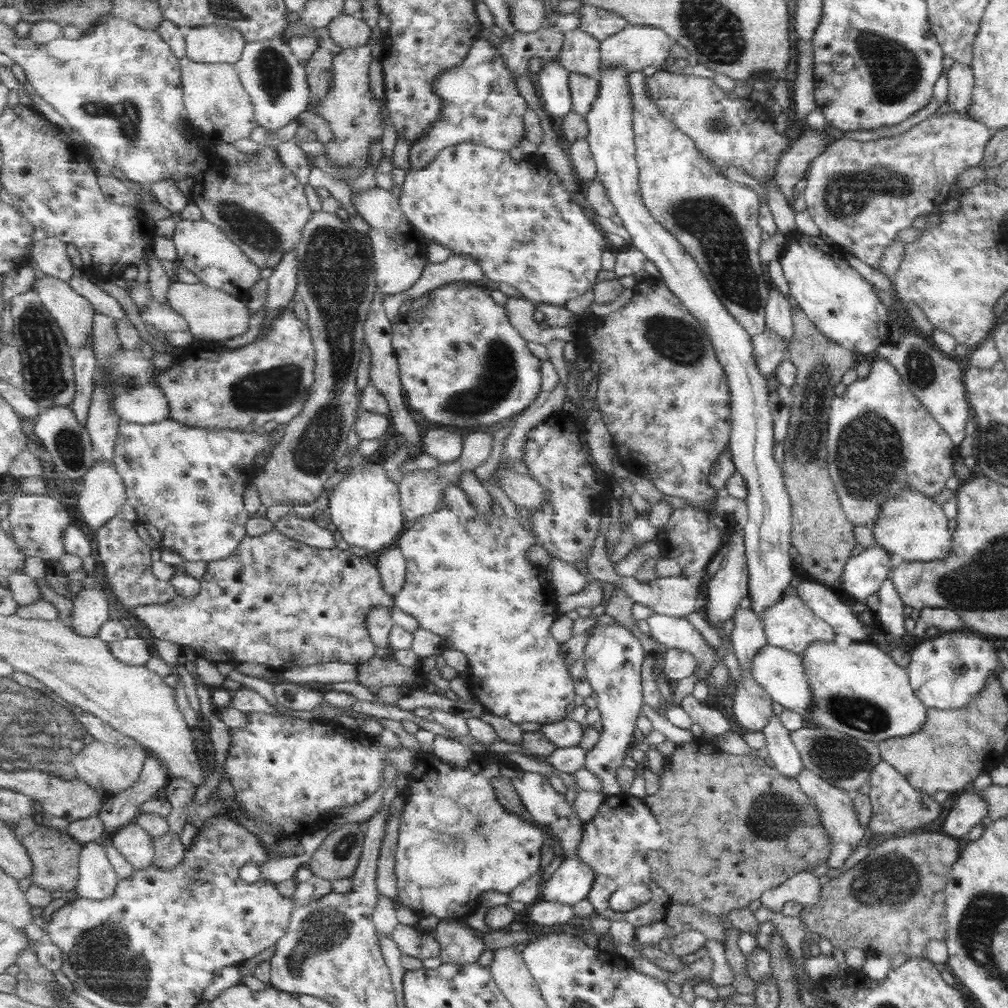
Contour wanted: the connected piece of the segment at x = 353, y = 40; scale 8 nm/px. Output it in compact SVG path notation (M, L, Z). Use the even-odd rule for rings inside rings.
M342 13L326 29L330 38L342 49L359 48L371 42L373 28L361 17Z

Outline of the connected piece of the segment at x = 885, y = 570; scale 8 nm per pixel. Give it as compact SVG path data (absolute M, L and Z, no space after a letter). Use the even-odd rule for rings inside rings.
M878 545L863 549L857 555L850 555L842 570L840 588L853 599L864 602L889 578L895 561L889 552Z

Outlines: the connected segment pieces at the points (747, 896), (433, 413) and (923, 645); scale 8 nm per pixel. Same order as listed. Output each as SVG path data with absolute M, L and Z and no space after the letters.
M695 737L691 742L676 744L676 749L668 757L665 772L660 778L660 790L654 795L646 795L645 803L658 818L662 826L662 834L667 839L668 846L665 848L663 862L654 870L655 880L661 887L666 889L675 903L687 903L695 905L695 908L707 914L719 917L727 914L731 909L746 908L751 900L758 900L762 891L779 886L784 880L793 876L800 870L812 872L819 860L826 860L830 853L830 840L821 828L819 813L816 806L805 796L798 784L793 779L785 778L781 773L764 764L764 760L756 757L753 753L748 756L733 756L719 750L715 744L711 744L703 737Z
M467 281L444 285L412 301L403 319L394 322L392 341L411 411L429 423L457 426L460 431L485 428L512 419L538 399L542 391L543 360L531 354L527 343L510 321L506 304L497 304L488 293Z
M963 630L957 632L943 632L933 639L918 639L918 643L909 650L909 663L904 668L908 674L908 682L915 697L927 709L951 710L952 708L961 708L971 704L983 690L986 678L994 675L993 670L997 666L997 651L993 640L983 635L974 635L972 631Z

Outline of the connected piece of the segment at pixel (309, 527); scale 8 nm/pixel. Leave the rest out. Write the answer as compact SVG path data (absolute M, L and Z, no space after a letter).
M291 511L274 525L279 532L283 532L295 540L303 541L305 544L324 549L335 548L336 542L333 538L333 532L327 528L321 528L314 518L301 518L294 511Z

